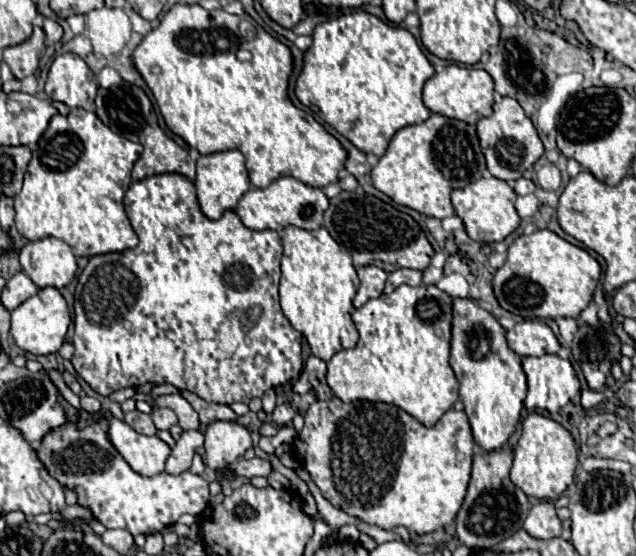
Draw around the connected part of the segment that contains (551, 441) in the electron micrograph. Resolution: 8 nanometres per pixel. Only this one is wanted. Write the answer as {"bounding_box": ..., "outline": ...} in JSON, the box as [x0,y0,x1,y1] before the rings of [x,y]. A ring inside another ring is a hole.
{"bounding_box":[510,414,578,502],"outline":[[[528,414],[524,418],[522,438],[514,450],[514,466],[510,472],[510,480],[514,482],[514,486],[524,490],[526,496],[554,502],[572,484],[576,464],[578,452],[574,446],[574,438],[564,426],[560,426],[552,418],[544,418],[542,414]]]}

